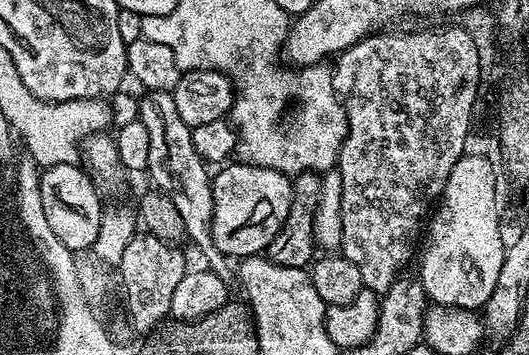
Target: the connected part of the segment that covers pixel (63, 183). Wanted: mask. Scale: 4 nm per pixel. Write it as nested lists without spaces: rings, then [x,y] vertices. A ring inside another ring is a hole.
[[[80,163],[56,164],[41,172],[41,193],[47,223],[51,225],[51,230],[55,230],[55,238],[59,238],[59,242],[63,242],[63,246],[67,246],[75,254],[81,254],[84,248],[85,251],[92,249],[95,238],[99,238],[103,207],[101,208],[101,196],[96,187],[98,185]]]

